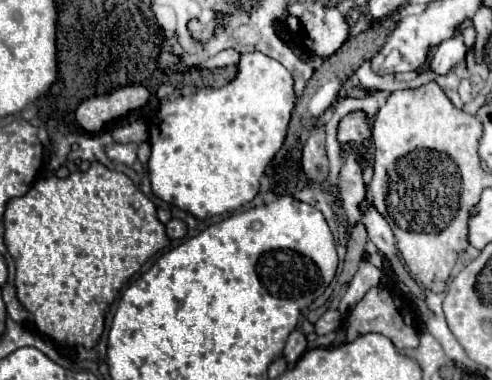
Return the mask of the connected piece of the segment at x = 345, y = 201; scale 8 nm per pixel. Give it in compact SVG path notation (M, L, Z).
M356 152L346 156L346 164L340 172L340 200L348 224L354 226L360 220L358 204L366 198L366 186L362 180L362 168L356 162Z

